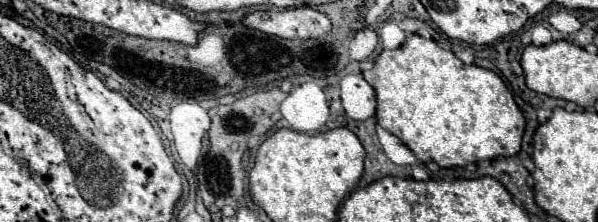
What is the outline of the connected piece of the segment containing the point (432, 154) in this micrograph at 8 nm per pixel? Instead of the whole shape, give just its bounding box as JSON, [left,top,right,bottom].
[363,35,525,168]

